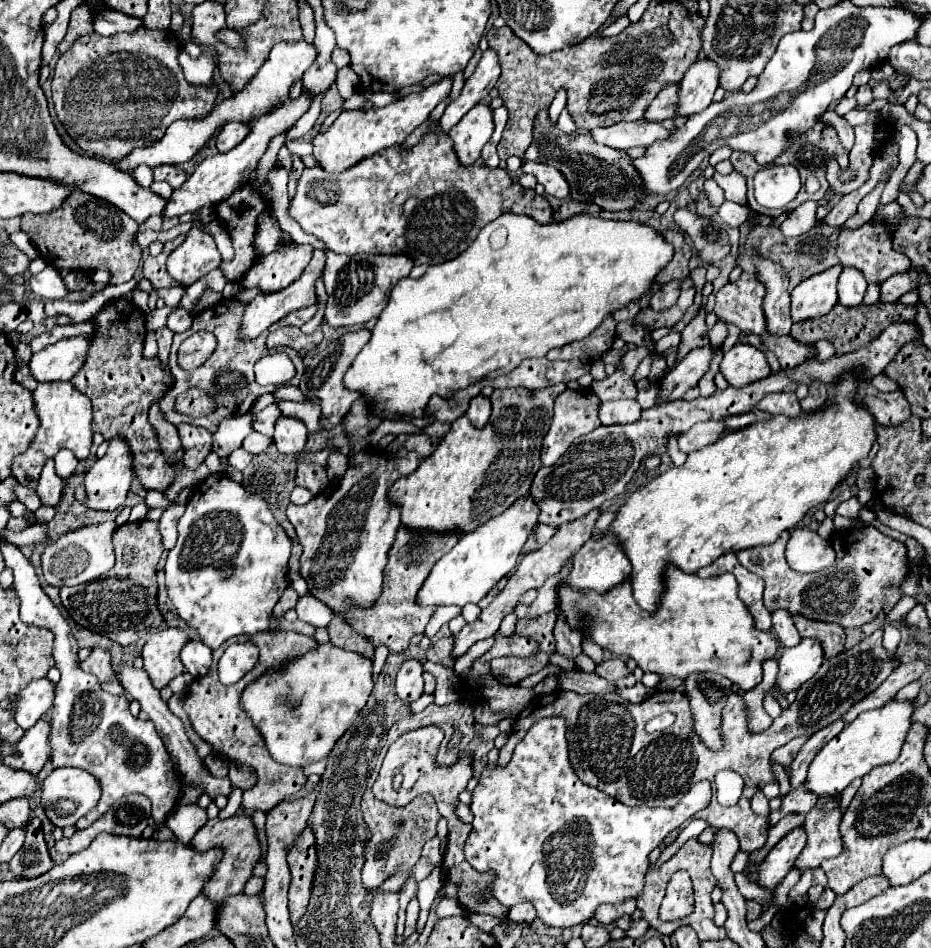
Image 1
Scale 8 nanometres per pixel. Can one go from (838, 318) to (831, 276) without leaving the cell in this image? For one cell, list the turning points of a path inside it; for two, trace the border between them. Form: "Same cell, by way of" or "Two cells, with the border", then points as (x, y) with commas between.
Two cells, with the border (793, 324), (805, 323), (808, 320), (828, 315), (828, 312), (831, 312), (837, 303)

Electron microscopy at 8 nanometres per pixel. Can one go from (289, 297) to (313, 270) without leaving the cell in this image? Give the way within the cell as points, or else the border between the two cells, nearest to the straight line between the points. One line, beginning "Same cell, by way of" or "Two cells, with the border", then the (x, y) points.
Same cell, by way of (304, 286)

